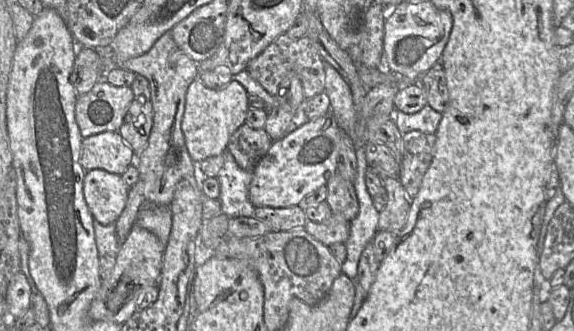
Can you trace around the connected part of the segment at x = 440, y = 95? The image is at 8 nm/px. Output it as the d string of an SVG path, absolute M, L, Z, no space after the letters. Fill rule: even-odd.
M440 61L435 63L427 72L412 84L420 86L426 95L428 105L441 114L449 102L449 90L446 76Z

